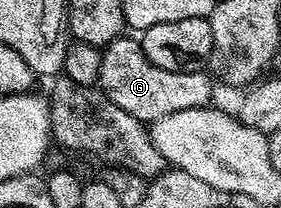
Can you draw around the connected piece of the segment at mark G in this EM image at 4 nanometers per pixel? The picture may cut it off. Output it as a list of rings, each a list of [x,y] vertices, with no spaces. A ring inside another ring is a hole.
[[[136,38],[111,40],[102,51],[98,87],[108,96],[109,105],[136,120],[155,122],[178,110],[203,108],[211,101],[208,100],[212,96],[211,83],[213,84],[213,81],[209,73],[204,70],[179,72],[154,66],[154,62],[146,58],[146,54],[140,48],[139,39]]]

